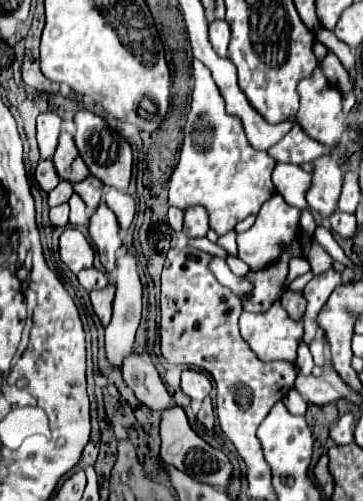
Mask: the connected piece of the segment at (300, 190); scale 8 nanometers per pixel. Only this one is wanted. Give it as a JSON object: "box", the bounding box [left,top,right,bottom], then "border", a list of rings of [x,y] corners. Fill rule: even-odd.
{"box":[271,163,323,225],"border":[[[277,163],[271,177],[275,189],[289,205],[298,209],[309,209],[317,225],[323,223],[323,217],[319,213],[314,213],[306,201],[306,193],[312,180],[311,174],[305,172],[299,165]],[[283,177],[291,177],[291,179],[287,181]]]}

